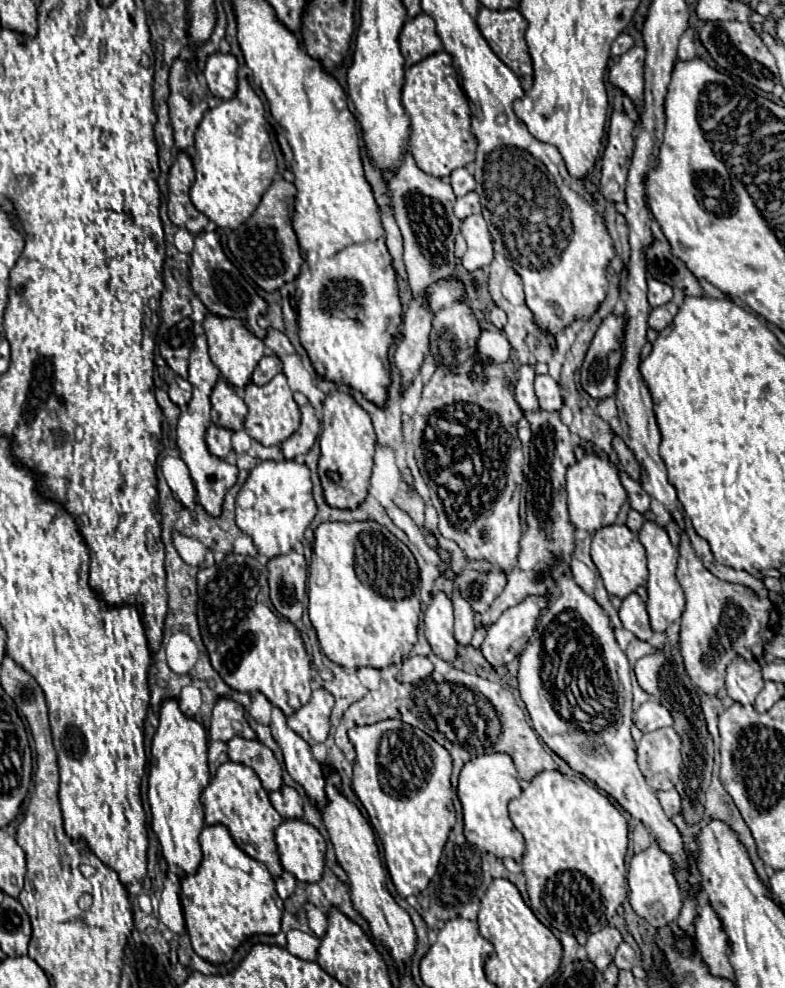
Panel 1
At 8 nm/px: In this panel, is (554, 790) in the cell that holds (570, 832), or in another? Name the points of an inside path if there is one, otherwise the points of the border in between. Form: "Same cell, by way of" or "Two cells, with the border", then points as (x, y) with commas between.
Same cell, by way of (569, 808)

